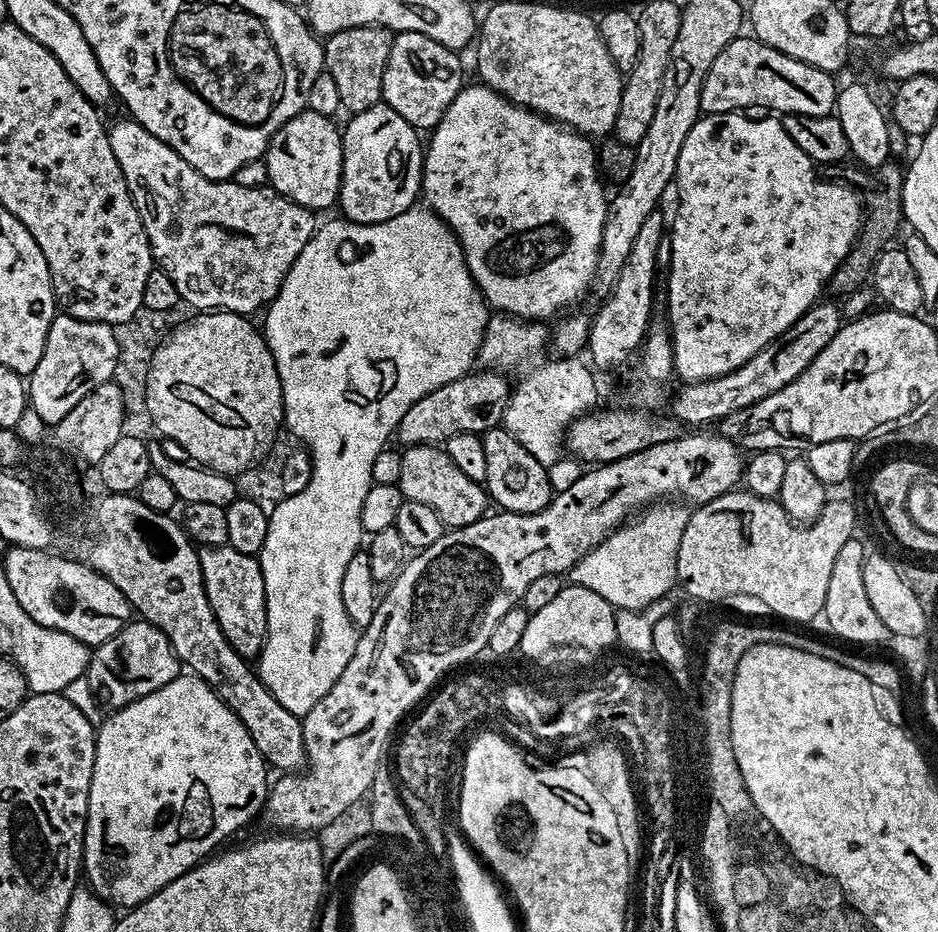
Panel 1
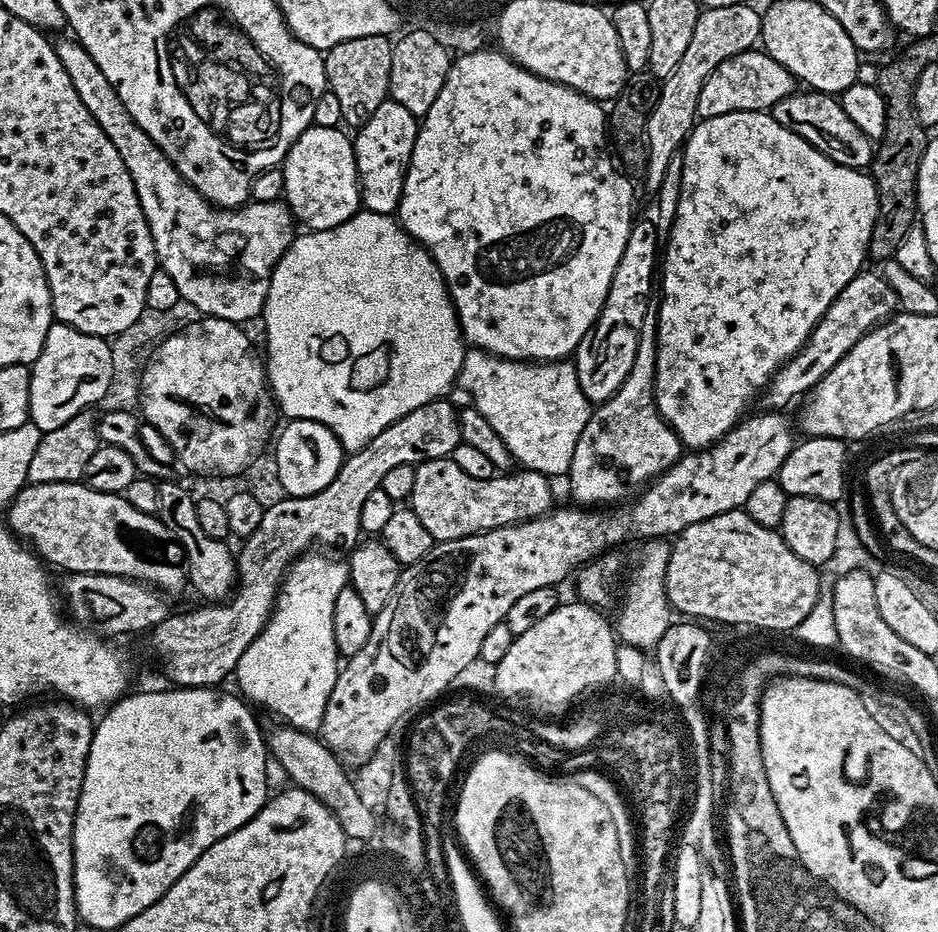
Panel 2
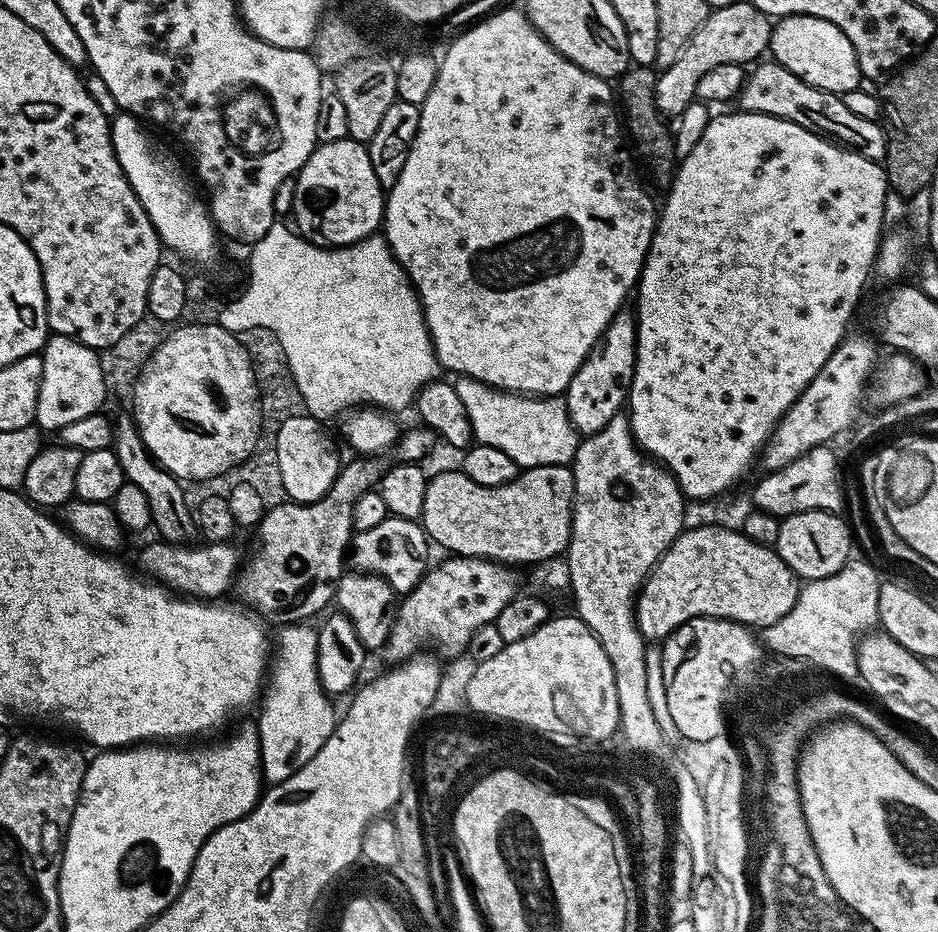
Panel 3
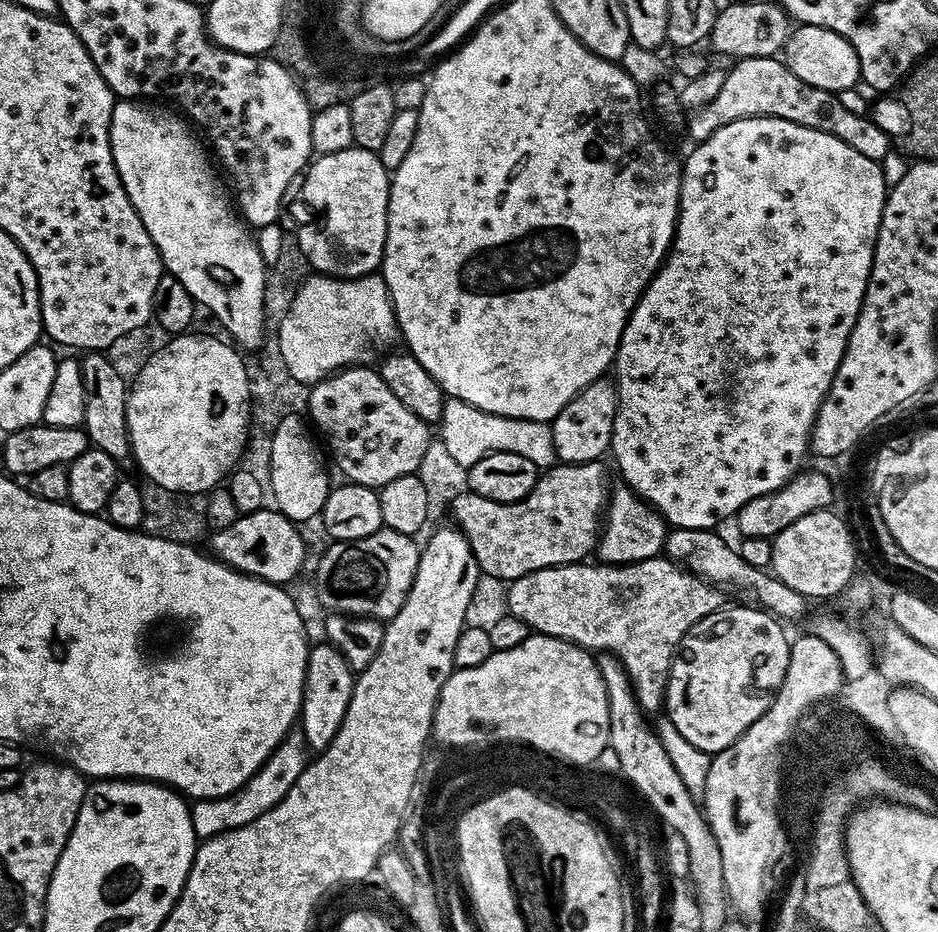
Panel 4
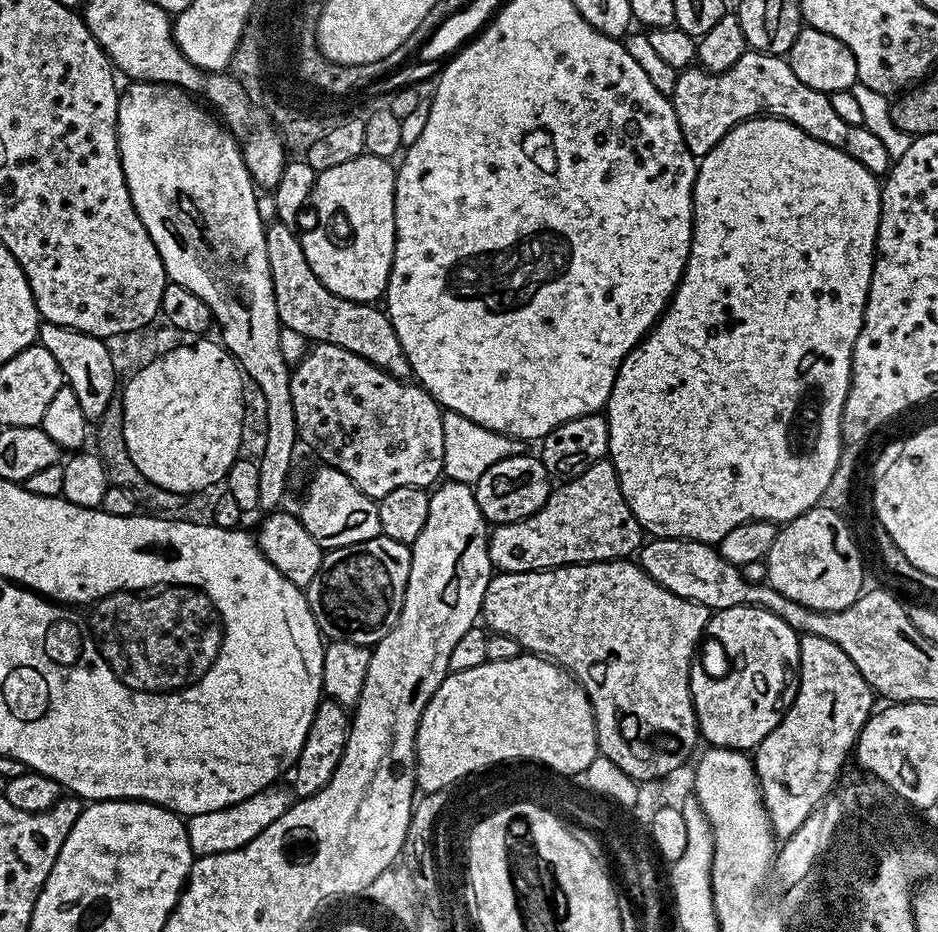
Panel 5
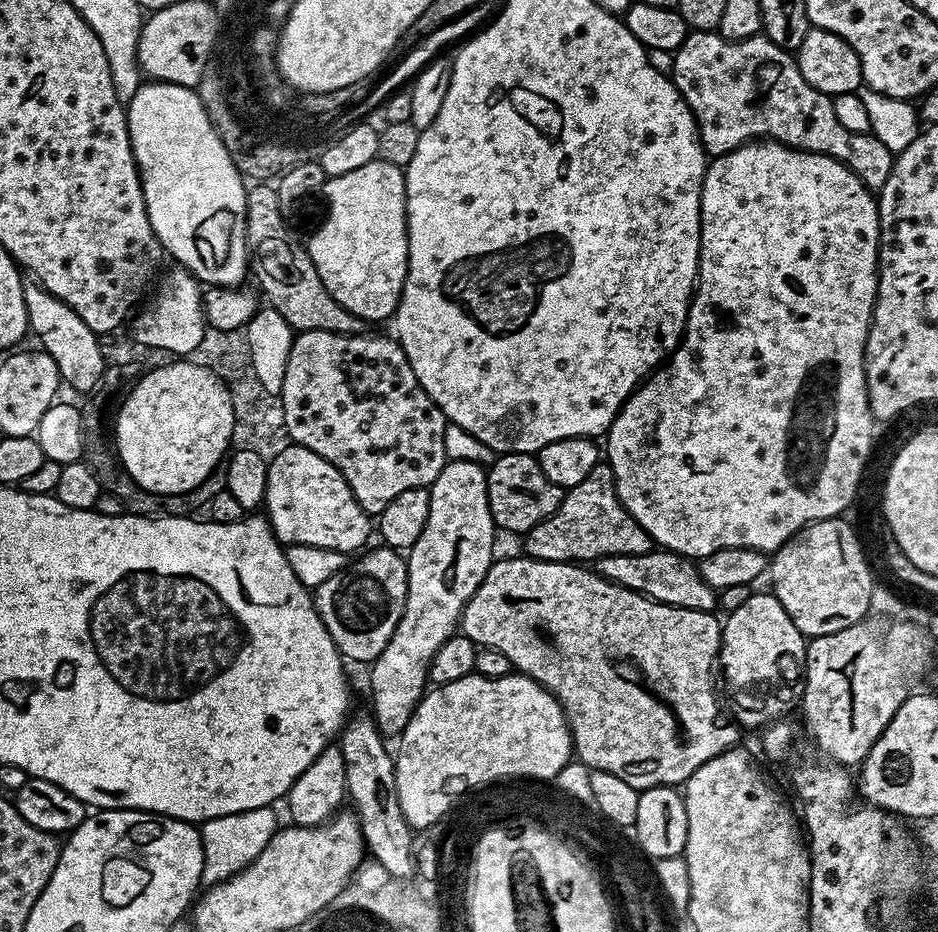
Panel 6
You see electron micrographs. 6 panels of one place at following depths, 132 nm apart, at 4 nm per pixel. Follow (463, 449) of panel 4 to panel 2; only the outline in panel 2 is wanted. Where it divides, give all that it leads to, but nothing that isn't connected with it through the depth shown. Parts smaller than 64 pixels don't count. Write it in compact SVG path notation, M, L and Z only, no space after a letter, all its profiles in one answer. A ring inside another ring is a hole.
M469 347L465 349L456 384L470 396L471 405L497 431L519 465L549 478L567 473L575 443L592 409L578 384L573 361L508 360Z

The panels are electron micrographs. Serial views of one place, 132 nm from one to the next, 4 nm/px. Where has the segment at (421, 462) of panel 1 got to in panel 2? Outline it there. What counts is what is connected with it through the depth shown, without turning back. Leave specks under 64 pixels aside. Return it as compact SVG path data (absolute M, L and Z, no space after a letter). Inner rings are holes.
M446 456L415 465L415 470L410 507L414 514L418 514L418 522L430 530L436 542L466 538L502 526L537 520L554 508L553 481L542 473L518 470L520 472L497 474L489 480L479 480L470 478L470 474L466 474Z

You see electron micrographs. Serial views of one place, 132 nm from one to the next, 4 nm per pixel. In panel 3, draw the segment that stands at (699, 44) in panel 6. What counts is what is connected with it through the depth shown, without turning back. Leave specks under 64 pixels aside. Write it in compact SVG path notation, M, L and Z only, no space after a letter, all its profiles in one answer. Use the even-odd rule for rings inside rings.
M760 62L747 73L740 88L738 108L741 112L757 112L786 122L794 122L814 134L831 140L851 152L862 154L866 158L880 162L888 152L888 136L879 123L870 118L858 118L846 106L843 95L827 92L818 86L810 86L798 74L790 74L786 66L775 62ZM757 67L757 68L756 68ZM756 68L756 69L755 69ZM884 131L884 132L883 132Z

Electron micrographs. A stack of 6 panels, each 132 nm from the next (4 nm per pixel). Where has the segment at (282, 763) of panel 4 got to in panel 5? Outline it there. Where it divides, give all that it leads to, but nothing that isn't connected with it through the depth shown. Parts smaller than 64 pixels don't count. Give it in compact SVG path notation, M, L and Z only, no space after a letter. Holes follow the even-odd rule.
M277 782L268 788L258 790L258 794L250 794L242 802L232 804L222 810L214 810L206 814L194 814L187 817L186 827L188 830L188 841L192 847L192 853L197 856L209 856L214 853L224 853L226 850L238 850L250 842L250 838L258 838L270 822L278 822L286 810L294 803L294 793L291 787Z

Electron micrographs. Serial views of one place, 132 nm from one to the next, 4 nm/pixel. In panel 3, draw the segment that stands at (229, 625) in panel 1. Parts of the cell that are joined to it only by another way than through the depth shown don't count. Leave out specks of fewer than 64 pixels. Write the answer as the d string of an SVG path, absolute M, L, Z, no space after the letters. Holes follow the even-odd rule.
M131 415L115 417L112 429L112 453L118 458L122 465L124 479L127 483L138 486L142 494L150 502L150 514L155 531L160 531L165 541L169 544L187 544L197 539L196 524L192 521L193 509L190 500L184 497L185 485L176 477L157 464L156 459L150 455L148 448L142 442L140 432L136 429L136 421Z

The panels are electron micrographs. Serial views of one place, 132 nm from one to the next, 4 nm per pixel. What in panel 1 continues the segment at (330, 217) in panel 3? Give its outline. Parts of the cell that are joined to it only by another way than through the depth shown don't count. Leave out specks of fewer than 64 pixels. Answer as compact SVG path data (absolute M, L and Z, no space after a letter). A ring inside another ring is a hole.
M299 112L274 134L262 159L268 171L268 184L279 196L284 196L304 208L319 210L337 203L342 182L342 132L322 114Z

